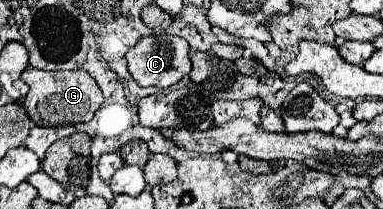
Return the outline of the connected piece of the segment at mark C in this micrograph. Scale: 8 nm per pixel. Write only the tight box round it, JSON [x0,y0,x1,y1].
[127,34,191,88]

